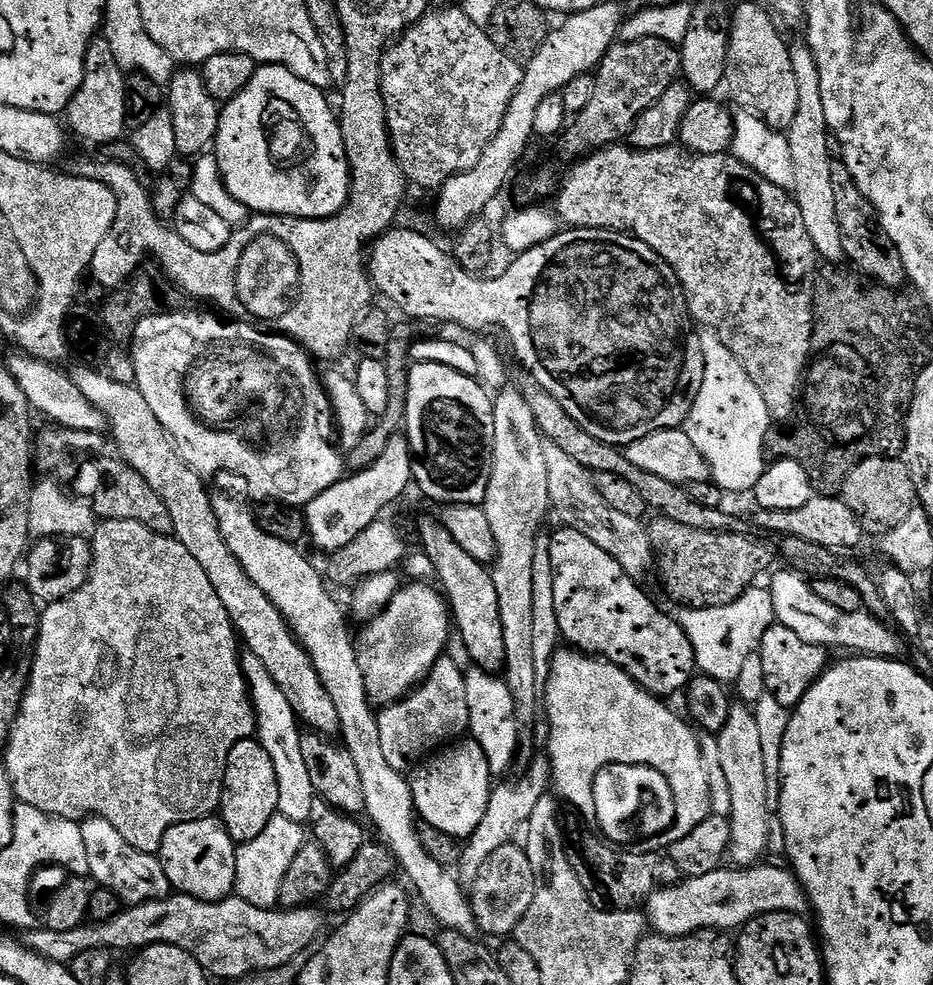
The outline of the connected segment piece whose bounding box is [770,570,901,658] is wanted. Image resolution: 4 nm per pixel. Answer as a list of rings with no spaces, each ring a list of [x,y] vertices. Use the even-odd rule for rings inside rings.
[[[795,570],[784,571],[786,572],[778,573],[770,585],[776,623],[794,630],[794,634],[798,634],[802,642],[817,644],[829,650],[845,648],[848,651],[845,653],[862,656],[896,658],[901,655],[901,637],[895,627],[889,626],[865,610],[846,614],[835,606],[829,606],[822,602],[822,598],[818,598],[818,594],[814,594],[811,583],[803,575]]]

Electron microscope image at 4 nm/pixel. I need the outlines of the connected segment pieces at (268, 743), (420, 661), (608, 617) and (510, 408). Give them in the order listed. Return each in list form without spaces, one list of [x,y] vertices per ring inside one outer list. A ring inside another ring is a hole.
[[[245,651],[242,656],[244,681],[248,683],[248,694],[252,698],[252,708],[256,711],[256,736],[261,746],[270,754],[274,762],[274,774],[278,774],[278,812],[294,822],[304,824],[312,819],[312,807],[318,799],[306,762],[302,759],[302,725],[296,718],[296,711],[290,706],[286,694],[270,678],[270,670],[262,666],[262,658],[252,651]]]
[[[405,583],[403,587],[400,588],[398,592],[396,592],[391,601],[389,601],[388,605],[385,606],[382,611],[377,613],[375,617],[370,621],[367,625],[368,628],[364,633],[359,633],[358,636],[358,647],[356,650],[356,657],[358,658],[358,662],[362,666],[362,678],[366,682],[366,690],[368,691],[368,699],[372,701],[373,705],[376,706],[387,706],[392,705],[396,701],[403,700],[405,696],[407,696],[410,692],[413,691],[414,688],[417,687],[428,676],[432,667],[440,660],[441,657],[445,655],[446,650],[444,647],[448,644],[448,635],[453,635],[454,632],[454,621],[450,615],[450,609],[448,607],[448,601],[445,599],[443,595],[435,587],[431,588],[428,584],[408,584]]]
[[[563,526],[557,527],[557,529],[557,532],[553,531],[551,533],[550,558],[553,559],[554,566],[554,605],[557,611],[561,637],[578,652],[595,654],[605,660],[609,660],[612,664],[618,665],[619,668],[624,670],[625,674],[632,677],[635,684],[640,684],[651,696],[669,698],[668,696],[674,695],[675,692],[683,693],[693,680],[693,677],[697,675],[698,669],[696,659],[694,658],[694,646],[690,642],[690,638],[686,638],[679,619],[672,617],[671,620],[671,618],[640,589],[641,585],[633,580],[632,577],[628,576],[626,570],[622,570],[622,566],[618,566],[618,562],[614,562],[614,558],[610,558],[610,554],[606,554],[606,550],[594,546],[594,542],[590,542],[590,538],[586,538],[586,534],[578,534],[578,530],[565,528]]]
[[[520,390],[499,391],[493,399],[494,442],[490,482],[483,510],[496,543],[496,559],[490,571],[494,590],[498,590],[498,612],[502,614],[502,638],[506,641],[506,658],[502,669],[514,698],[516,724],[520,728],[521,749],[528,748],[536,736],[536,706],[541,705],[542,690],[535,678],[533,657],[533,559],[534,546],[544,519],[550,516],[544,438],[534,414]]]

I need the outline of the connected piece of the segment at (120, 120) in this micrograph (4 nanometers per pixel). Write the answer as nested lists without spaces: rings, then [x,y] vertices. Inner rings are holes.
[[[97,38],[88,45],[88,53],[84,59],[84,77],[82,86],[74,94],[66,109],[66,124],[84,140],[92,144],[112,144],[123,132],[126,132],[126,90],[124,82],[126,73],[114,58],[114,50],[110,50],[110,42]]]

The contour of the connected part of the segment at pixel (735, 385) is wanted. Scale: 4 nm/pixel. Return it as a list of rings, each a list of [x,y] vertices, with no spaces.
[[[704,330],[700,332],[700,345],[704,355],[704,377],[702,378],[702,390],[698,390],[698,398],[690,410],[686,421],[686,431],[690,442],[702,454],[702,458],[708,463],[711,483],[716,483],[724,492],[751,493],[762,478],[766,465],[763,460],[763,440],[770,429],[766,402],[762,402],[762,394],[758,394],[758,386],[746,374],[746,370],[726,350],[726,346],[718,338],[718,334]]]

